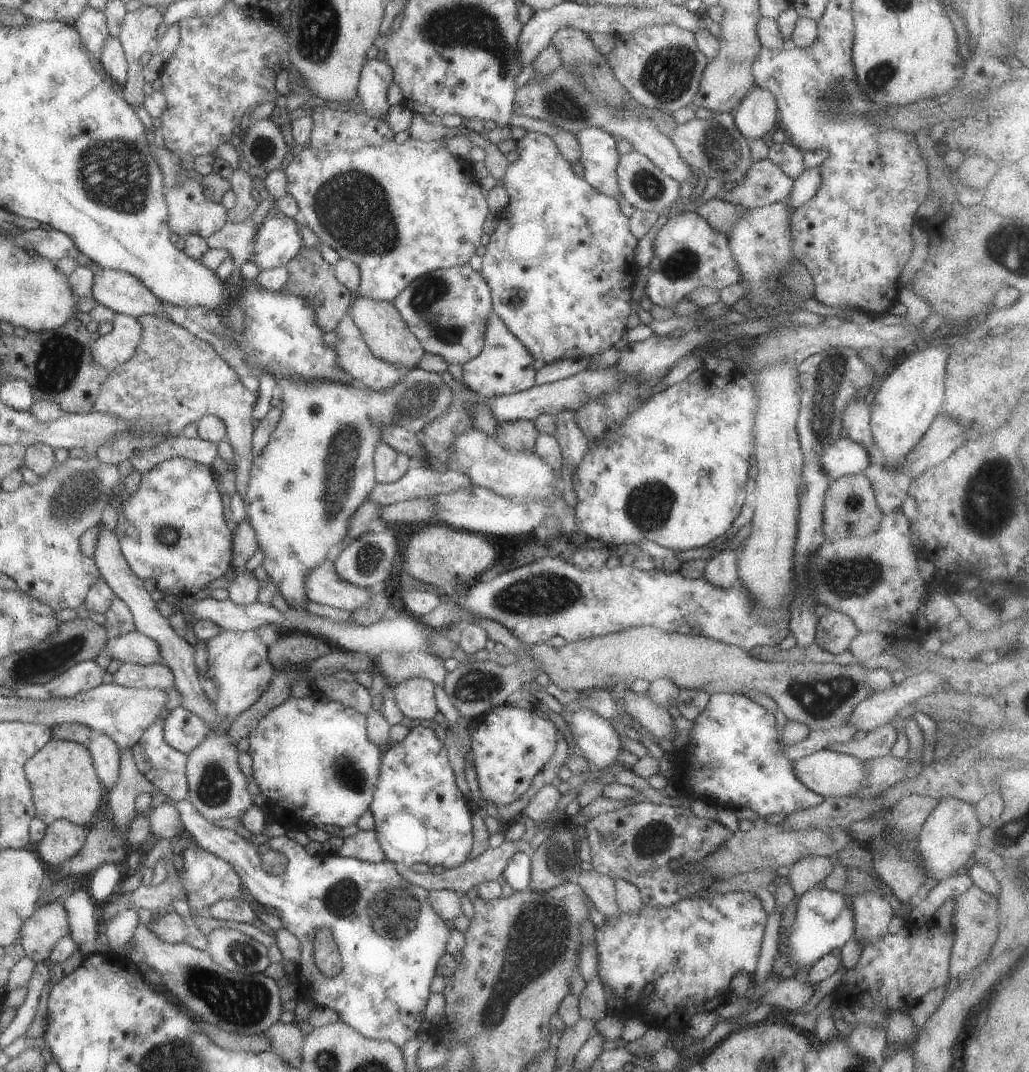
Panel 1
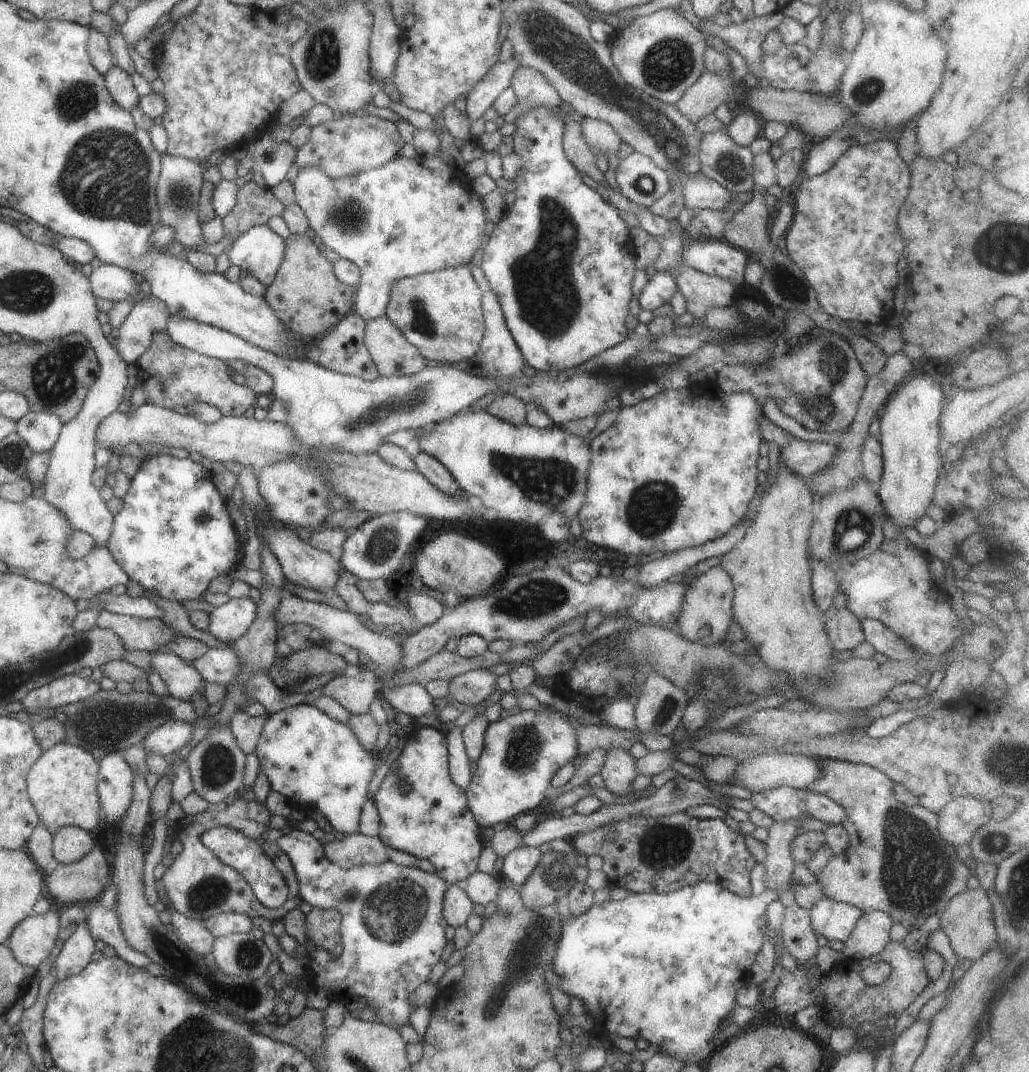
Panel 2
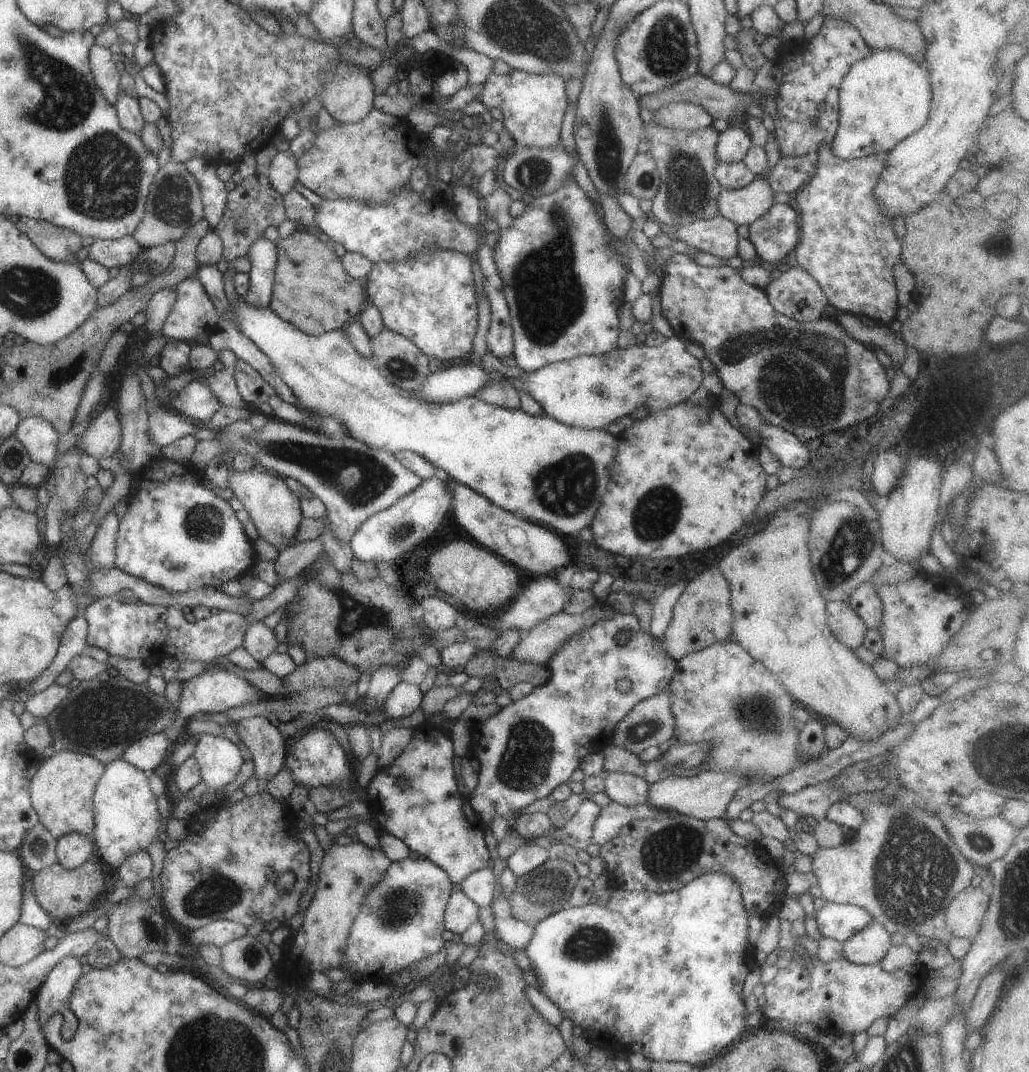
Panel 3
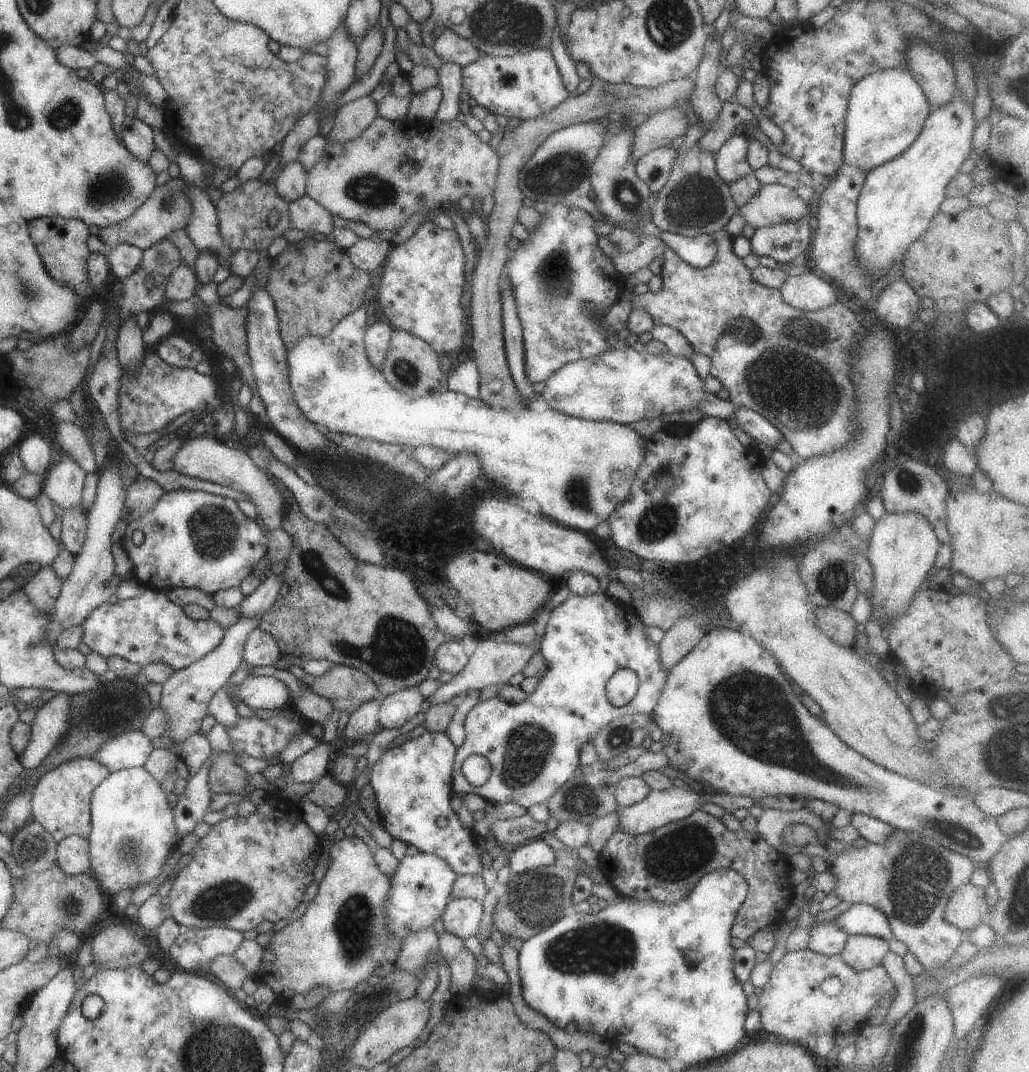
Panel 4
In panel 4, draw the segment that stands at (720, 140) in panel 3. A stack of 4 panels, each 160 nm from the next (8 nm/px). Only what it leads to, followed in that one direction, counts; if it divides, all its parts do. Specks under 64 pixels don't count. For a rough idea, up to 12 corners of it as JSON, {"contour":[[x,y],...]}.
{"contour":[[738,130],[714,154],[716,173],[728,185],[753,171],[748,140]]}

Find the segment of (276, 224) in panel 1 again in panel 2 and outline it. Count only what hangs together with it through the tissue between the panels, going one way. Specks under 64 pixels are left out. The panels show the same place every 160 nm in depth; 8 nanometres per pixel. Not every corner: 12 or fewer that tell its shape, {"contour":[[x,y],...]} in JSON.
{"contour":[[267,225],[240,234],[224,250],[231,264],[266,287],[284,240]]}

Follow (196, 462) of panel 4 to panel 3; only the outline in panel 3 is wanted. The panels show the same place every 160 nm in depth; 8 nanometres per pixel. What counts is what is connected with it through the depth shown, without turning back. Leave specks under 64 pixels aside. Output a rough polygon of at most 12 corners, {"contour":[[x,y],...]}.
{"contour":[[256,467],[228,474],[259,537],[293,544],[302,516],[283,478]]}

